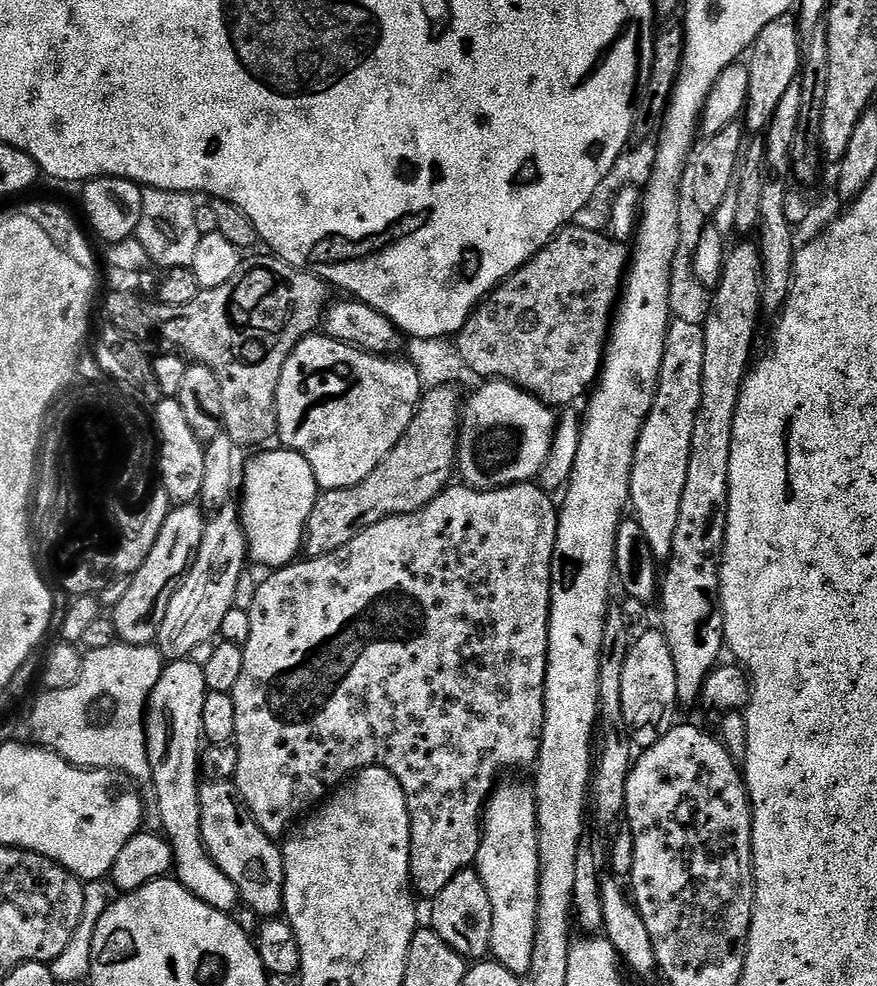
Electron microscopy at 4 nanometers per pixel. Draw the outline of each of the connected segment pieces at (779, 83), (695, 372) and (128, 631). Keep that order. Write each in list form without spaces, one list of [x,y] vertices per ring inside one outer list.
[[[787,15],[770,22],[770,26],[766,26],[766,30],[762,30],[762,34],[758,34],[758,38],[752,43],[746,63],[750,74],[750,90],[742,121],[749,133],[760,134],[767,129],[768,123],[774,118],[774,110],[778,110],[778,102],[782,102],[786,90],[790,90],[800,74],[802,33],[797,21]]]
[[[680,318],[669,323],[659,370],[659,386],[639,432],[631,464],[630,512],[642,530],[644,541],[660,562],[667,561],[672,553],[674,529],[678,526],[678,506],[682,506],[682,490],[686,490],[692,431],[702,394],[704,336],[703,327]]]
[[[195,503],[173,507],[166,522],[162,522],[156,541],[147,545],[143,553],[140,569],[130,576],[126,594],[122,594],[110,612],[116,635],[123,643],[150,644],[155,641],[162,618],[166,618],[166,606],[170,606],[170,598],[179,590],[180,581],[192,567],[192,560],[202,542],[205,523],[205,513]]]

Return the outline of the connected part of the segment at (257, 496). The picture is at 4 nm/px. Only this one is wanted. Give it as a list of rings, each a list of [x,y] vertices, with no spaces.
[[[276,446],[273,452],[260,452],[257,451],[252,461],[248,465],[243,465],[242,468],[242,488],[244,484],[244,501],[239,501],[238,511],[240,514],[240,523],[244,526],[244,537],[248,540],[248,555],[253,561],[257,560],[260,564],[265,564],[265,569],[275,570],[277,568],[283,568],[286,564],[291,564],[301,555],[302,545],[304,542],[304,531],[308,525],[308,519],[310,518],[310,510],[314,510],[314,502],[318,495],[318,489],[316,487],[316,479],[314,474],[310,470],[310,466],[306,462],[306,458],[302,458],[302,454],[292,452],[290,449],[283,446]]]

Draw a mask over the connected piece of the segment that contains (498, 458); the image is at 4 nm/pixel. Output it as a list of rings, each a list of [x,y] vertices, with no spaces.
[[[488,380],[481,384],[484,385],[462,404],[455,471],[460,471],[464,479],[461,481],[467,487],[480,492],[535,481],[543,473],[552,439],[556,437],[557,413],[509,380]]]

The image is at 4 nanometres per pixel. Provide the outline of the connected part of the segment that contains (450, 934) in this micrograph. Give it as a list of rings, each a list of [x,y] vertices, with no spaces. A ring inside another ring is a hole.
[[[469,870],[454,874],[454,878],[450,878],[446,885],[446,890],[434,897],[431,904],[430,927],[438,934],[438,938],[442,938],[442,942],[446,942],[446,946],[453,948],[469,962],[483,961],[491,953],[492,907],[490,894],[486,894],[486,886],[479,872]]]

